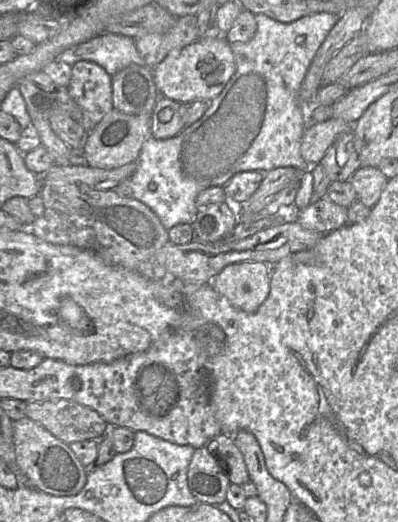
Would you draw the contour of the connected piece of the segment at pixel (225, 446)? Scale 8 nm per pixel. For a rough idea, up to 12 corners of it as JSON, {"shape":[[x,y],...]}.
{"shape":[[220,434],[205,448],[220,460],[231,483],[250,481],[233,435]]}

